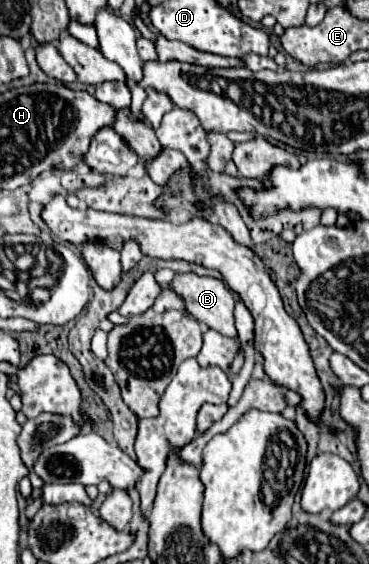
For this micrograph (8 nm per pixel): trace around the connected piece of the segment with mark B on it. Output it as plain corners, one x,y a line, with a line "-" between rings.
179,273
175,275
171,287
185,299
189,315
193,315
203,327
237,339
233,319
235,299
223,281
199,277
195,273

